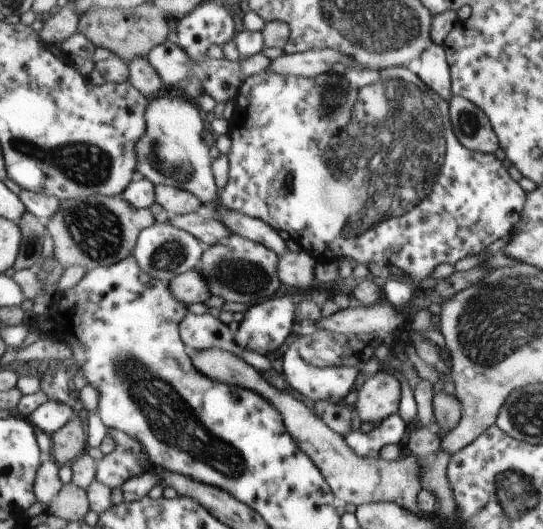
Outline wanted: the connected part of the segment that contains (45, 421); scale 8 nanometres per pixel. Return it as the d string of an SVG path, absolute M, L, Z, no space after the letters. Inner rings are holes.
M49 400L41 405L33 415L30 415L29 420L36 429L42 430L51 437L56 431L63 429L75 414L71 405Z

